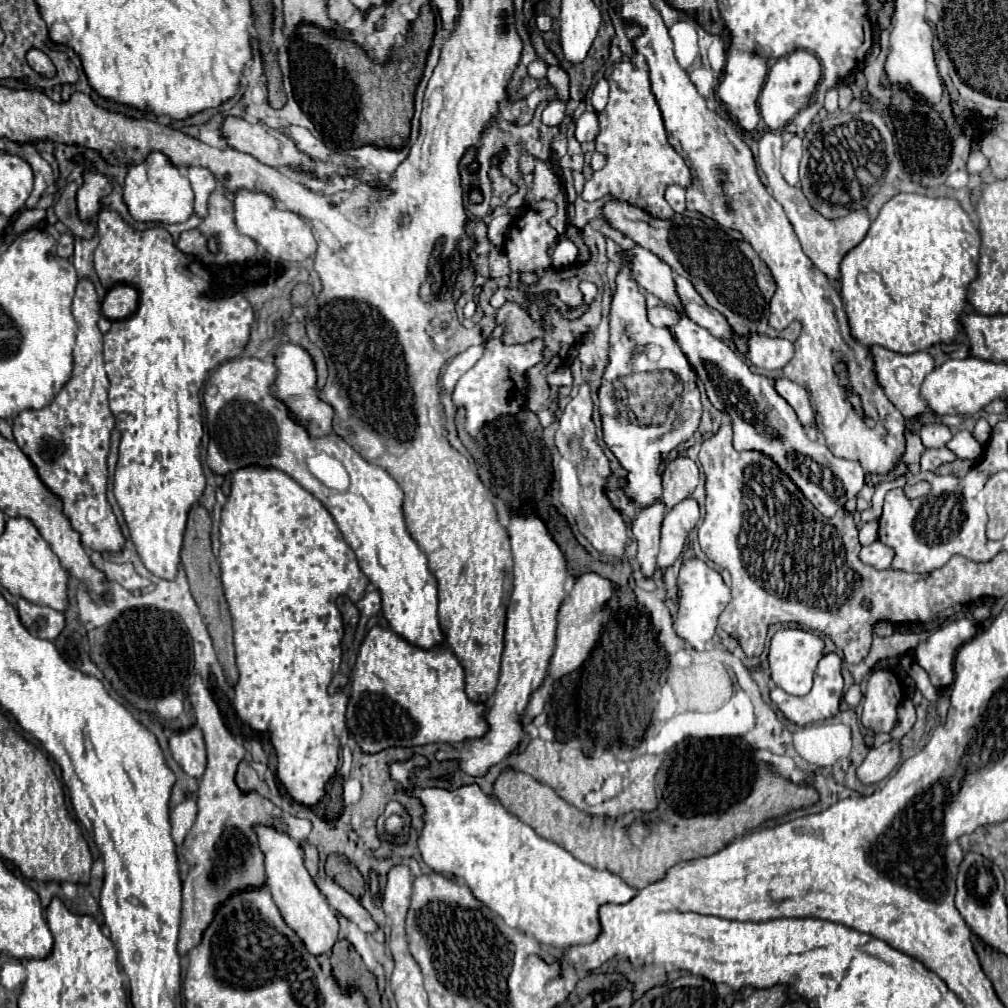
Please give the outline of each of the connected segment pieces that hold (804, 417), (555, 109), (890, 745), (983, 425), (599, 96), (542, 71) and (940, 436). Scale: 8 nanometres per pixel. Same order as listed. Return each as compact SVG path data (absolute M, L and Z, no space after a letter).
M776 379L776 391L792 405L792 409L796 411L800 423L804 427L816 427L816 411L810 405L810 395L804 387L788 381L788 379Z
M552 101L548 103L548 107L544 109L544 115L542 115L542 123L544 125L560 125L562 119L564 119L564 111L566 111L566 105L562 101Z
M888 741L888 743L882 743L880 747L870 749L868 757L858 767L856 775L864 785L880 783L884 777L888 777L894 771L898 761L900 761L900 743Z
M978 419L978 423L976 423L976 427L974 427L972 433L984 445L988 441L988 437L990 437L990 425L988 425L988 421L986 419Z
M600 79L600 81L596 83L596 87L594 87L592 93L594 93L594 95L592 95L592 105L594 105L594 109L596 109L596 111L602 111L604 105L606 105L606 101L608 101L608 81L606 81L606 79Z
M536 59L536 61L532 61L528 65L528 75L532 79L544 79L546 77L546 69L548 69L548 65L542 59Z
M930 423L920 429L920 439L926 447L946 447L946 443L952 439L952 433L942 423Z

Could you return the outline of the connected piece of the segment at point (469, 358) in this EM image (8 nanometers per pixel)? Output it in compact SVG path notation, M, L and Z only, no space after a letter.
M484 341L482 345L468 347L464 353L456 355L456 357L448 363L448 367L446 367L444 375L442 375L442 387L444 387L446 391L452 391L454 385L456 385L456 381L458 381L470 367L474 367L474 363L484 355L484 349L486 349L486 341Z

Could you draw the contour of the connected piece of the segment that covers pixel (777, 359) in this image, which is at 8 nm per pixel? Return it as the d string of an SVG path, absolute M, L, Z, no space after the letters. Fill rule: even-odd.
M750 333L742 337L748 343L748 351L744 353L752 365L762 369L782 369L794 355L794 345L788 339L766 337L760 333Z

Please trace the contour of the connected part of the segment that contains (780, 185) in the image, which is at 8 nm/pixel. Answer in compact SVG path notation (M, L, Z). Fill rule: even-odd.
M764 137L762 143L760 143L760 161L758 163L760 163L760 169L764 171L764 175L768 179L770 191L772 191L774 199L784 207L790 223L794 225L804 253L812 259L812 263L820 271L824 271L834 281L840 275L840 267L838 265L840 265L844 253L848 253L848 249L856 247L864 239L864 235L866 235L866 231L870 227L870 219L868 219L866 211L856 211L856 213L850 213L848 217L840 217L836 221L828 221L828 219L820 217L820 213L816 213L808 205L808 199L804 197L804 193L800 191L800 187L792 187L792 185L788 185L784 181L784 177L780 173L780 145L774 147L774 143L772 143L772 147L770 147L768 141L770 139Z

